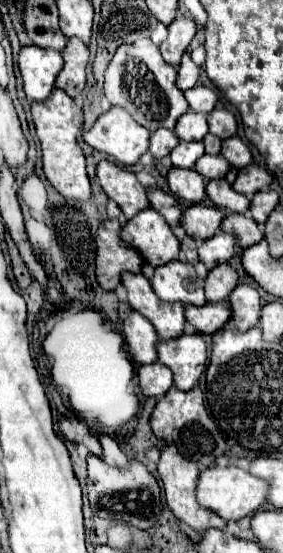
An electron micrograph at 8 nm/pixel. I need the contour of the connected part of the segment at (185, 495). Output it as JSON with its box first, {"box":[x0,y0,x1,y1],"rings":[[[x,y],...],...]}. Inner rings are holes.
{"box":[159,444,225,532],"rings":[[[167,444],[161,450],[161,458],[159,458],[159,476],[165,488],[165,496],[167,496],[167,506],[171,508],[171,512],[183,520],[185,524],[189,524],[193,530],[203,532],[205,528],[221,528],[225,530],[225,522],[211,510],[199,506],[197,498],[195,498],[195,486],[197,486],[197,476],[199,476],[199,466],[191,460],[185,460],[179,452],[175,444]]]}

